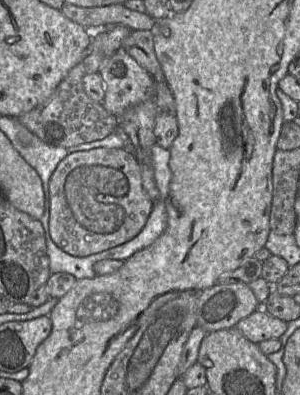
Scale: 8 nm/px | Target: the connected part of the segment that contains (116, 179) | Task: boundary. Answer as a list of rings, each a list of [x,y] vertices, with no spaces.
[[[98,147],[67,154],[51,175],[49,191],[50,236],[60,249],[77,257],[99,253],[133,239],[145,226],[154,206],[143,189],[138,161],[124,148]]]

